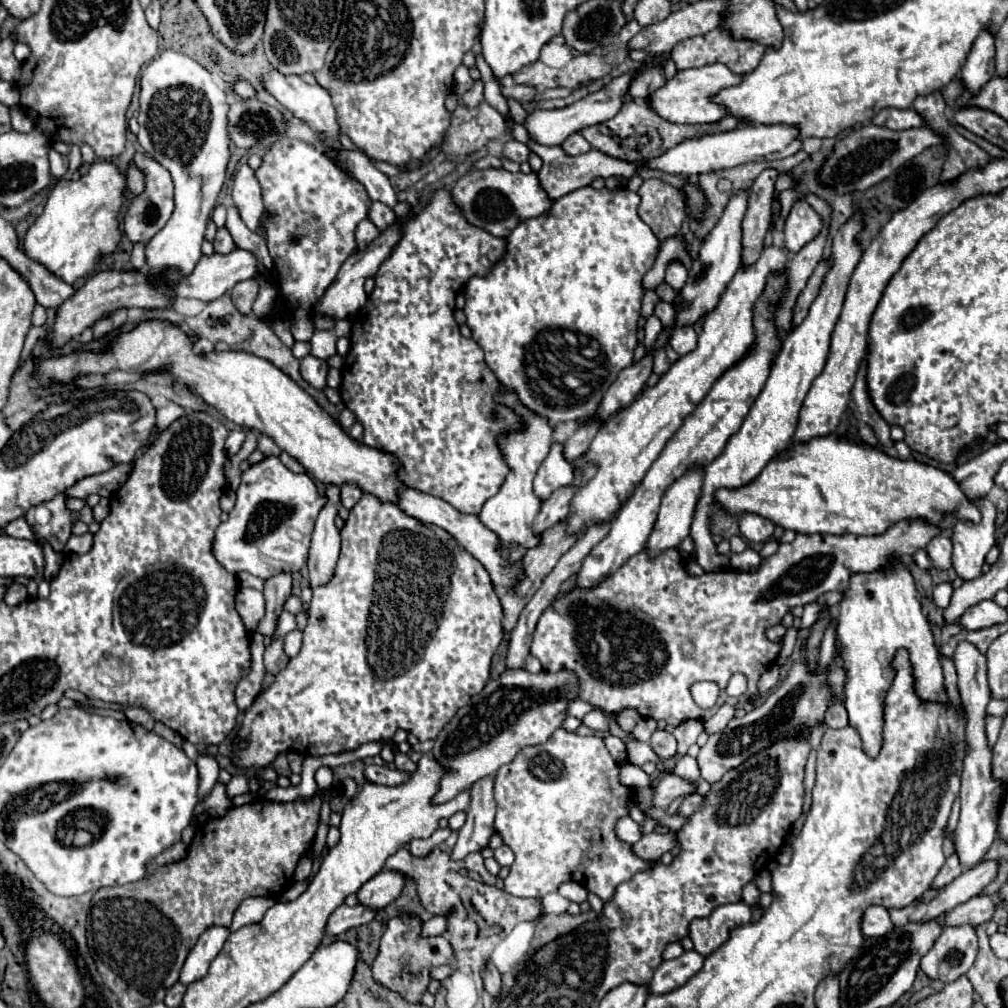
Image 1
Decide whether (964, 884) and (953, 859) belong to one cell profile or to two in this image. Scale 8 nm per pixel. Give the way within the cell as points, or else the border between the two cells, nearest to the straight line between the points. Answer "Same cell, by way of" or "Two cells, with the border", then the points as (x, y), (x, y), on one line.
Two cells, with the border (940, 890), (943, 887), (946, 887), (949, 883), (951, 883), (951, 881), (954, 881), (957, 877), (959, 877), (959, 875), (963, 873), (964, 868)

